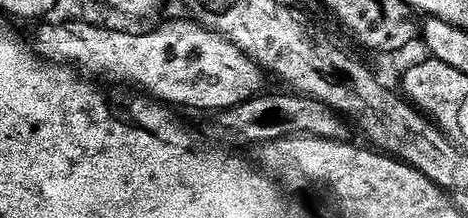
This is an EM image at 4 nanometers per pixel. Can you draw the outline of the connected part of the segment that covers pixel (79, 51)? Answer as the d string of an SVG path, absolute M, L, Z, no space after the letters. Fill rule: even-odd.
M193 18L186 20L166 20L163 24L147 27L146 32L138 34L124 33L122 30L106 29L103 24L68 21L63 24L39 23L32 36L32 47L44 60L59 64L68 64L90 78L101 78L103 81L115 80L115 85L135 84L139 93L153 96L154 99L170 106L183 104L186 108L214 108L221 110L231 108L245 100L251 100L267 87L267 73L255 60L248 58L240 46L211 28L205 28Z

